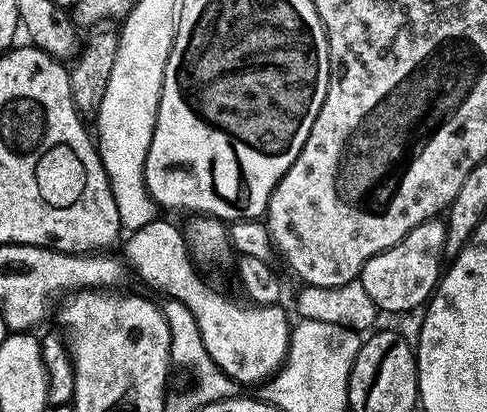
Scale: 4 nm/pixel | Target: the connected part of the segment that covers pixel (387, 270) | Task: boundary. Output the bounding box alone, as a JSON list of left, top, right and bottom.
[358,218,445,313]

